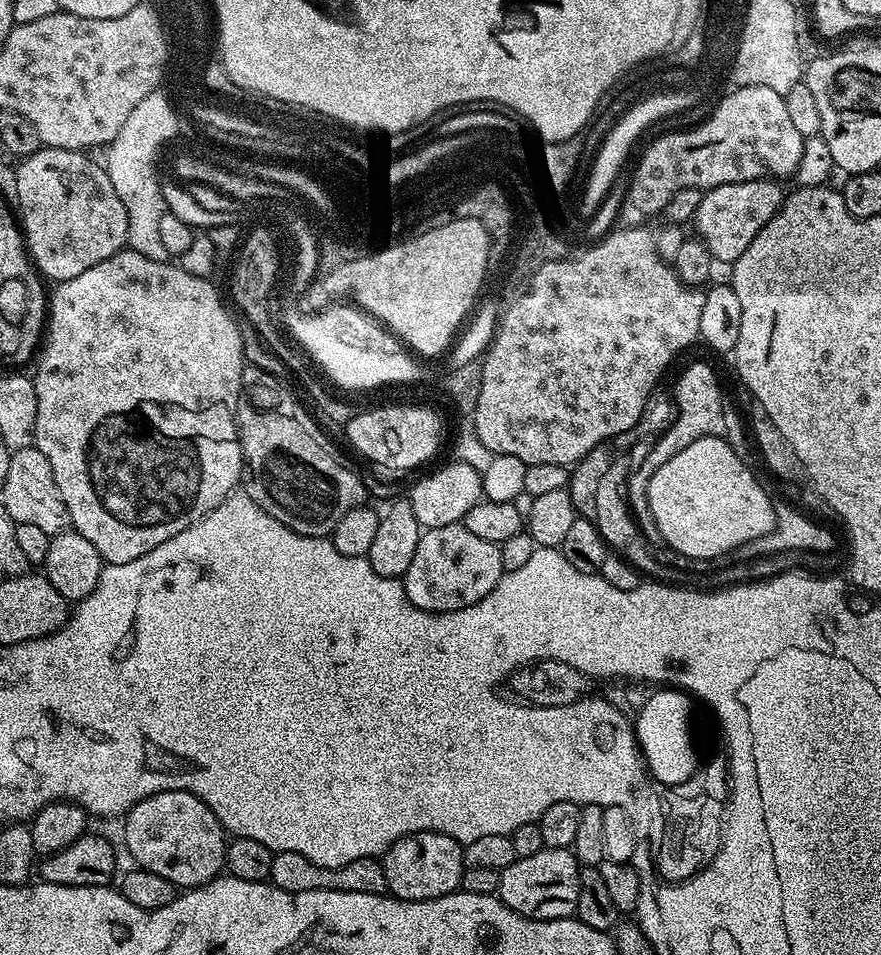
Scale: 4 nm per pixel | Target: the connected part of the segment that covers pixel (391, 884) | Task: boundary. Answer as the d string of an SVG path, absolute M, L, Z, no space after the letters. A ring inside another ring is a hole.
M411 832L398 838L382 857L388 892L397 900L433 900L457 891L465 870L464 849L441 832Z

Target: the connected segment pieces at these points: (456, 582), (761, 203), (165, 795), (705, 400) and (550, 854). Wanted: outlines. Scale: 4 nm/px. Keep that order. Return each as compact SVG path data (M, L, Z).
M459 522L439 526L437 529L425 528L421 531L420 541L414 550L414 558L408 569L404 571L402 583L406 590L406 598L414 606L427 612L449 612L450 610L462 610L466 606L474 606L474 602L486 598L486 594L490 594L490 590L498 586L504 573L500 545L485 542L483 538L470 534L470 530L466 530L463 523Z
M775 179L751 180L750 182L734 182L726 186L707 189L696 210L694 225L699 239L704 241L708 251L724 266L731 265L758 238L758 230L778 214L786 199L786 192L779 188Z
M166 790L138 802L123 817L124 844L141 868L150 870L175 884L177 889L191 890L209 884L225 867L226 833L214 810L193 792Z
M695 362L683 369L679 375L680 377L676 380L676 392L674 391L676 413L672 425L663 429L651 441L652 449L641 458L637 468L635 465L631 469L626 481L628 507L631 508L632 514L636 518L636 524L640 528L641 534L646 537L648 544L654 550L665 547L662 530L658 530L658 522L654 522L654 514L650 510L648 501L648 483L654 470L658 470L658 466L662 466L662 462L674 458L674 454L678 454L678 450L690 446L690 442L707 436L724 436L728 428L728 420L724 417L724 392L720 389L720 380L716 377L715 370L708 364Z
M544 847L538 854L519 857L499 872L499 898L507 908L531 920L569 919L578 906L581 867L571 850Z

